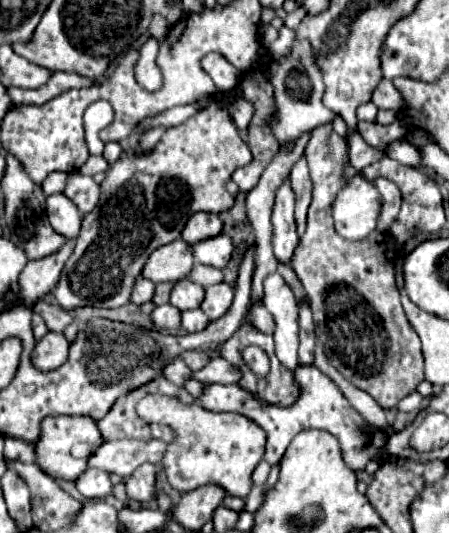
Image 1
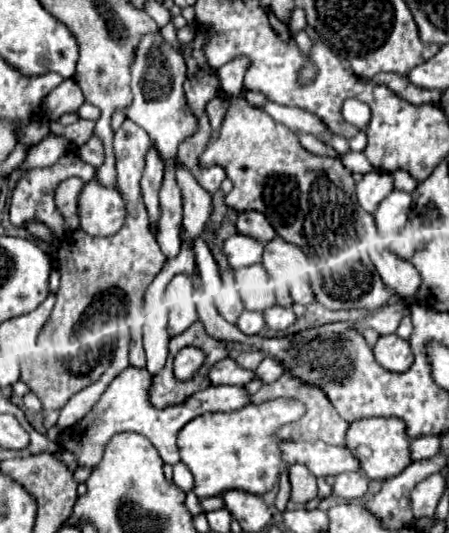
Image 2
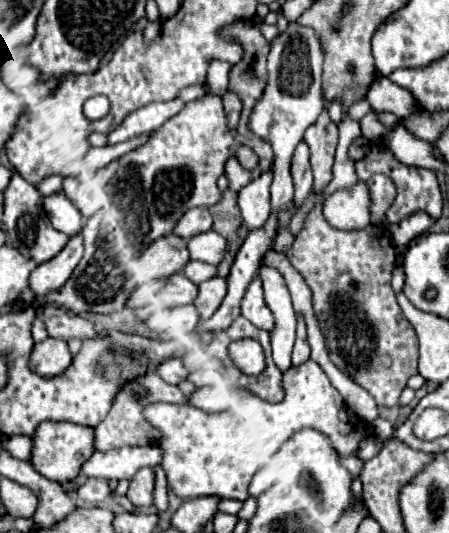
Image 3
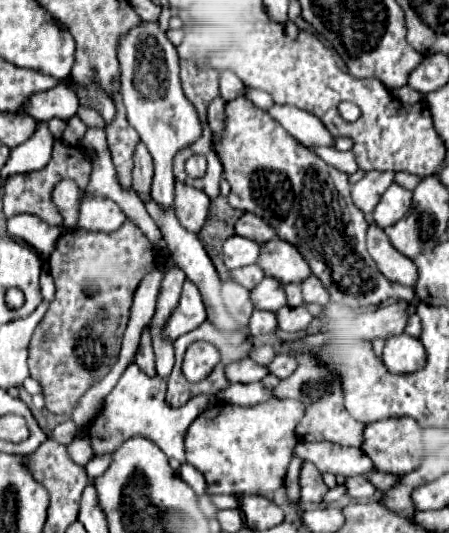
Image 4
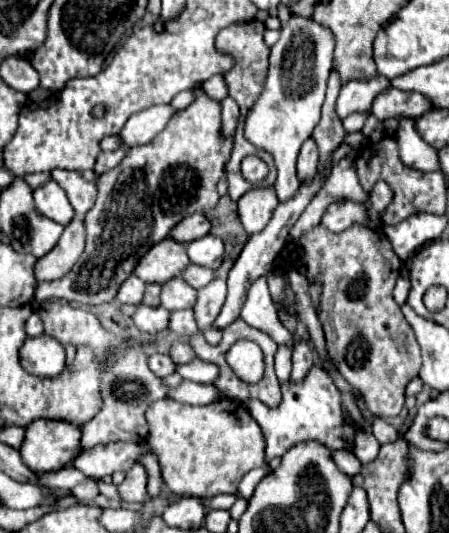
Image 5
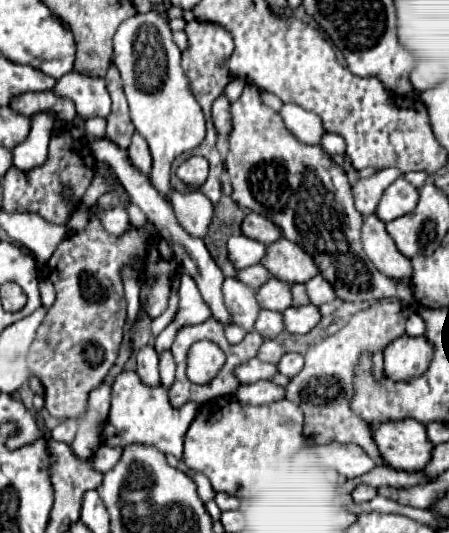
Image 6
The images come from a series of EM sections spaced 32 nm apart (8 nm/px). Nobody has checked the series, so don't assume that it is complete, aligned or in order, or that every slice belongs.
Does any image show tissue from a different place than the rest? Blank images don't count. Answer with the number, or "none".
none

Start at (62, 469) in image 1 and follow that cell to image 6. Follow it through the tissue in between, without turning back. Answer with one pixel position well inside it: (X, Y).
(403, 445)

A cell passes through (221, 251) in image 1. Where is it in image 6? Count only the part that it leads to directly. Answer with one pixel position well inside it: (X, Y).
(242, 253)

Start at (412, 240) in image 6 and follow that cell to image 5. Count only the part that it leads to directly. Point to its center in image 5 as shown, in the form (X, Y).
(29, 232)

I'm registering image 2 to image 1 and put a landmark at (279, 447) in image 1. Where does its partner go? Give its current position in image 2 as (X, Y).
(163, 448)

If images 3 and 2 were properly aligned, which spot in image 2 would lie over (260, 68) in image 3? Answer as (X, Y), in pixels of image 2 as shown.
(191, 72)

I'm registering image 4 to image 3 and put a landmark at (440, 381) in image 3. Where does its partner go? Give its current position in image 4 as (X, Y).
(5, 386)

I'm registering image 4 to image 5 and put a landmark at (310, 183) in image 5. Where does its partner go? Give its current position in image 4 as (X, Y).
(138, 183)

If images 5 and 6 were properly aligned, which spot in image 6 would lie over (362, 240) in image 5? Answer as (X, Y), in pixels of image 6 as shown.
(86, 240)

